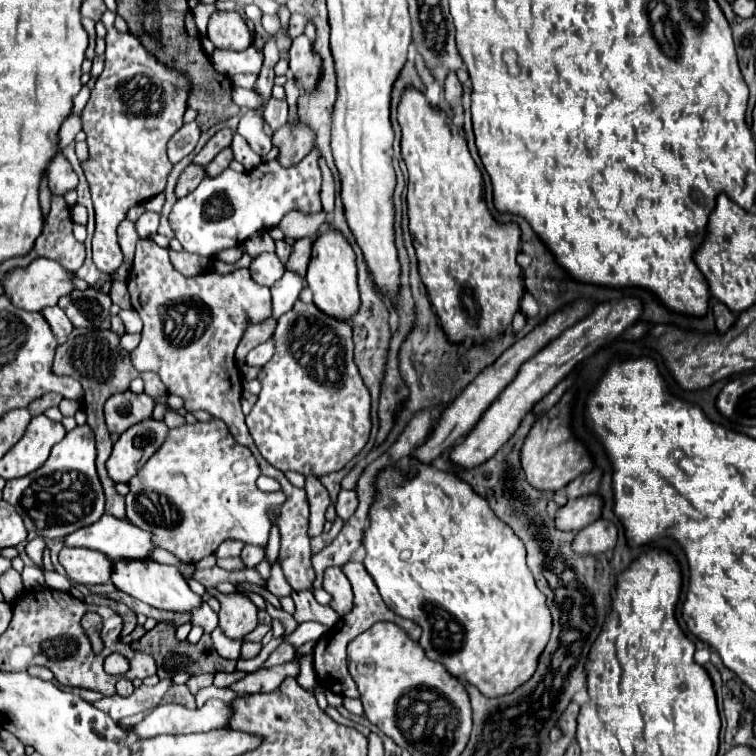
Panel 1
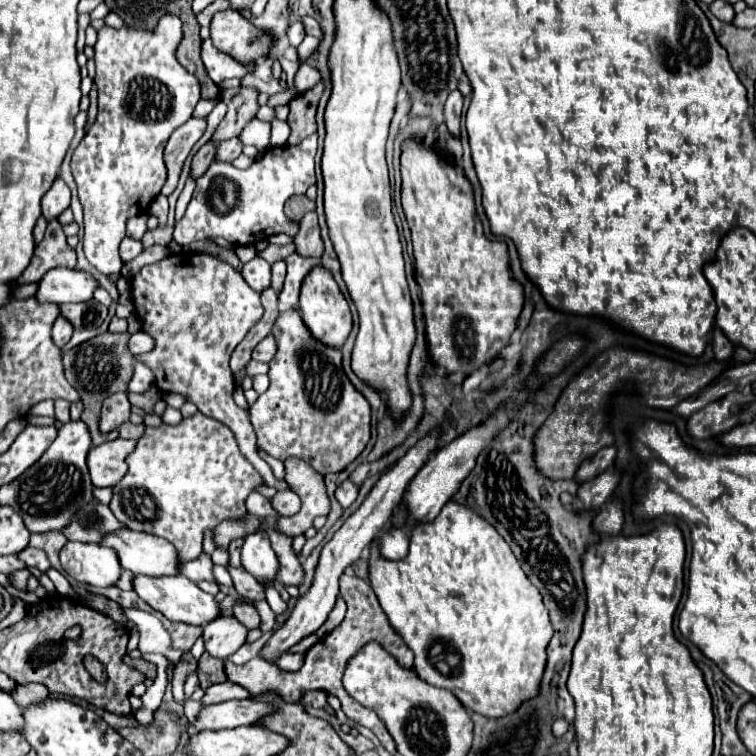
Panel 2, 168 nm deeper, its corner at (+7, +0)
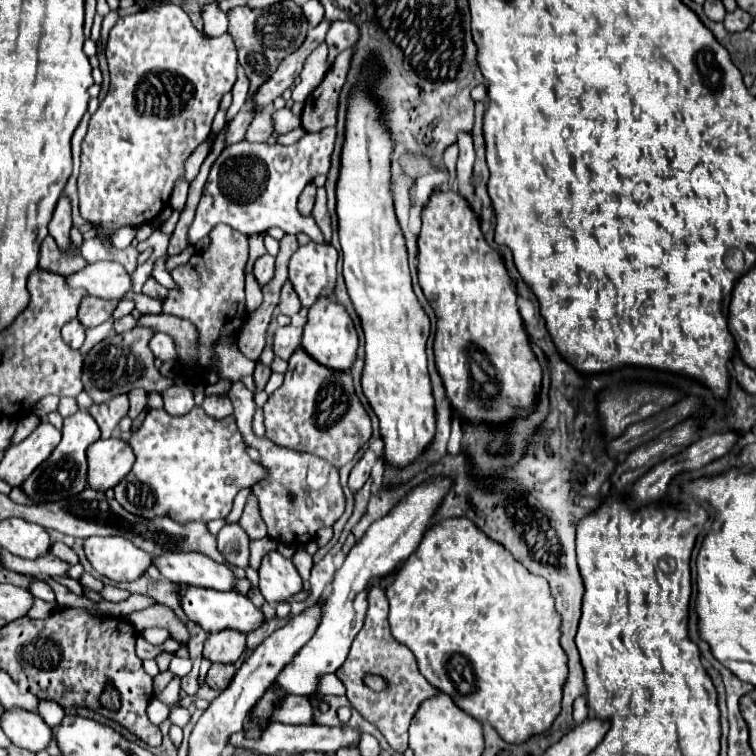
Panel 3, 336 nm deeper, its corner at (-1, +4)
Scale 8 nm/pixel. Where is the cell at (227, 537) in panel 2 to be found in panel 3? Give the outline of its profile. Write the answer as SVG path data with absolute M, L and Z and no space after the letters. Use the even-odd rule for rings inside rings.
M234 382L228 398L234 404L234 416L242 438L246 444L260 452L260 466L266 468L266 476L252 486L252 494L258 496L260 514L268 526L268 536L292 548L306 546L316 538L316 532L324 526L334 526L334 522L344 514L344 492L338 482L338 468L322 458L276 446L268 438L258 438L252 432L252 416L256 410L254 392L250 392L242 382Z

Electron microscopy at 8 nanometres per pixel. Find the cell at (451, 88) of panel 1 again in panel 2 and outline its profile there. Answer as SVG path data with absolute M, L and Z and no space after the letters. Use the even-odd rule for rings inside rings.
M458 90L450 92L444 104L444 122L452 134L460 134L460 112L462 112L462 94Z

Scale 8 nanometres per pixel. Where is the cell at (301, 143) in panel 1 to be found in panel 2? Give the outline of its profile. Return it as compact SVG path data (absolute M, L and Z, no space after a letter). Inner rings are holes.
M322 82L316 84L312 90L306 90L302 92L300 96L296 96L288 106L290 106L290 114L288 114L288 124L290 124L290 138L288 138L288 144L290 146L296 146L300 144L306 136L314 134L316 132L316 106L318 106L318 100L322 96Z

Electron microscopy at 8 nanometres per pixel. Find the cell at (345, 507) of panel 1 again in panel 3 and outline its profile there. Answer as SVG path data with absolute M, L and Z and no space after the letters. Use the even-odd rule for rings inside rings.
M366 450L364 456L356 462L356 466L354 466L352 472L350 472L350 480L348 480L350 490L356 492L356 490L360 490L360 488L364 486L364 482L370 478L370 470L372 470L374 462L376 462L374 452L372 452L372 450Z

